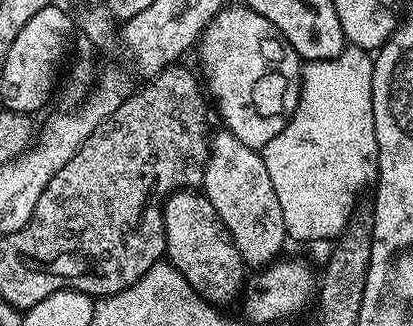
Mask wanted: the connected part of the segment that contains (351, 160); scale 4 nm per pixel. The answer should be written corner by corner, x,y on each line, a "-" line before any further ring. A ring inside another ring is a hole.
347,44
335,58
316,62
304,61
303,83
299,89
299,103
289,124
269,144
262,148
263,163
273,180
273,192
281,204
288,239
299,242
327,242
339,237
347,229
356,213
355,201
359,190
376,181
379,172
379,145
373,124
373,68
372,55
366,50

